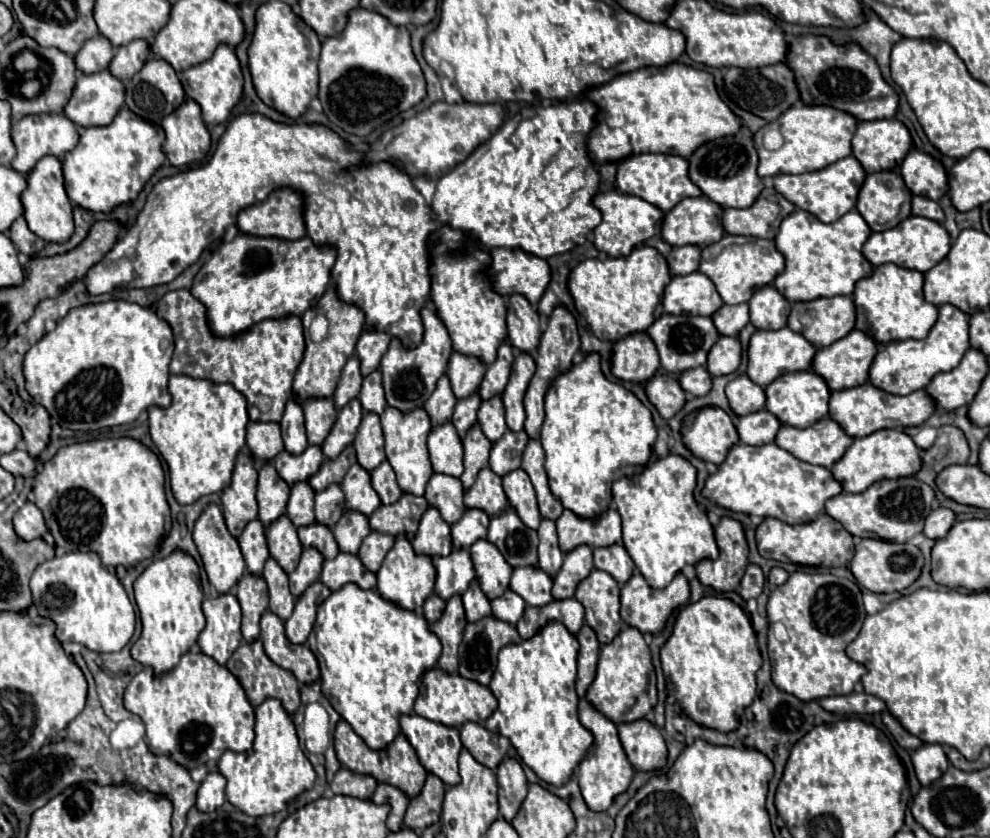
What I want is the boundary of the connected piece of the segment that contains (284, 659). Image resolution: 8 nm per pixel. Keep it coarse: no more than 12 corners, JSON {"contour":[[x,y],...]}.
{"contour":[[270,610],[262,616],[266,656],[292,672],[300,684],[320,680],[306,644],[290,644],[284,622]]}

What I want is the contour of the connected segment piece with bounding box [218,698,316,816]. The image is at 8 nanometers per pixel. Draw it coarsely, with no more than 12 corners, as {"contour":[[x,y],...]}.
{"contour":[[256,708],[254,748],[224,752],[226,798],[282,812],[314,786],[290,714]]}

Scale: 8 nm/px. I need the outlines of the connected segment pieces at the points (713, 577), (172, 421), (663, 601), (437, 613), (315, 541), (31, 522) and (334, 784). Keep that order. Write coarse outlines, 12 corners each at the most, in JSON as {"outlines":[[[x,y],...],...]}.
{"outlines":[[[742,524],[716,526],[718,560],[696,564],[700,584],[716,592],[738,588],[748,566]],[[170,376],[148,408],[178,504],[222,492],[244,446],[232,384]],[[634,574],[620,592],[620,618],[642,634],[664,630],[690,598],[678,574],[654,590]],[[436,594],[424,602],[424,618],[428,624],[442,616],[444,602]],[[316,522],[298,528],[304,548],[314,546],[324,558],[338,554],[332,530]],[[32,502],[14,514],[12,524],[24,542],[48,532],[42,512]],[[340,768],[330,788],[334,794],[370,800],[372,776]]]}

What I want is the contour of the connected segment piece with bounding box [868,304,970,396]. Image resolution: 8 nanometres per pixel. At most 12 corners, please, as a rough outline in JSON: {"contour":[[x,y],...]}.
{"contour":[[938,306],[922,340],[888,342],[870,384],[888,394],[922,390],[958,366],[968,318]]}

